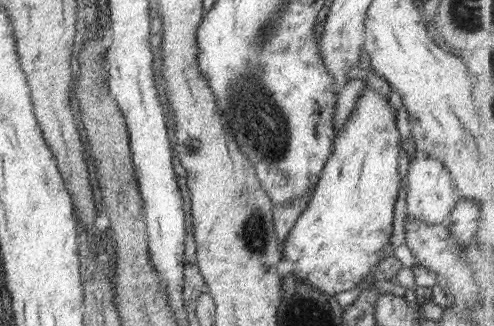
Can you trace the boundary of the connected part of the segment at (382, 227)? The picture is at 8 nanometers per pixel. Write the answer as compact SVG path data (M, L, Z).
M368 81L363 83L363 90L357 97L352 111L348 114L345 122L341 125L341 128L337 131L335 138L333 139L332 152L329 158L326 160L324 169L321 171L318 183L311 191L311 198L307 204L304 212L300 214L296 224L290 230L290 234L286 236L286 242L284 243L284 249L281 253L281 259L292 263L294 271L292 275L296 281L305 283L308 286L316 287L325 295L334 297L341 292L350 291L356 287L361 287L364 278L370 274L370 271L376 264L382 260L382 254L384 254L384 248L388 246L388 240L393 233L393 218L394 207L396 199L398 199L398 191L400 191L400 175L398 174L398 159L400 159L401 141L402 135L396 127L396 114L397 111L389 103L389 97L384 94L378 93L372 86L368 85Z

